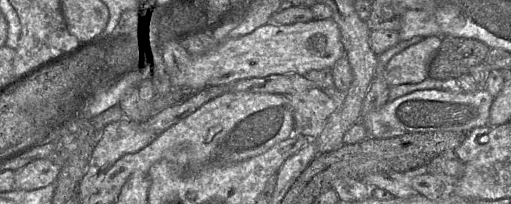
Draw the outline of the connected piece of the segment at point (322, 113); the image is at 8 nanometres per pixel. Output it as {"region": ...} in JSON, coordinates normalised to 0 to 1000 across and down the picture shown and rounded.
{"region":[[[611,431],[564,475],[575,574],[575,642],[616,686],[636,623],[658,515],[646,451]]]}

